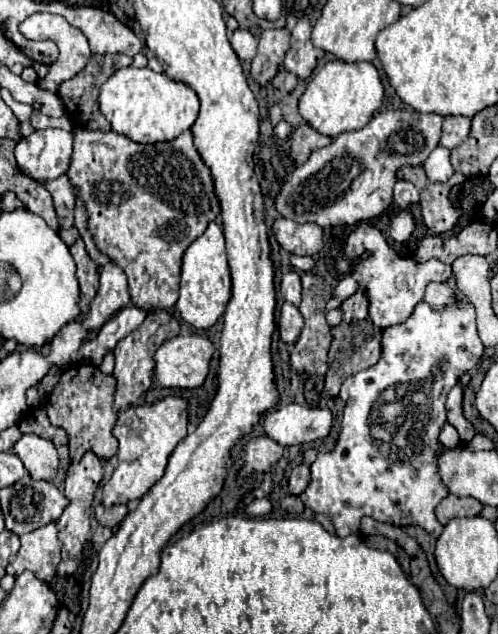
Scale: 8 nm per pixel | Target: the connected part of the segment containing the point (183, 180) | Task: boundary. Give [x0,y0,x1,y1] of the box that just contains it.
[68,128,220,310]

